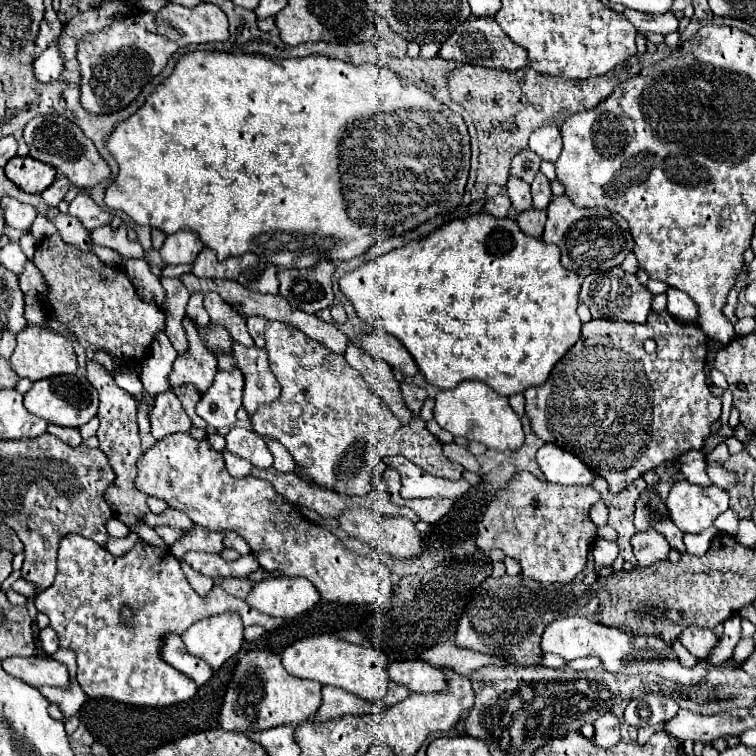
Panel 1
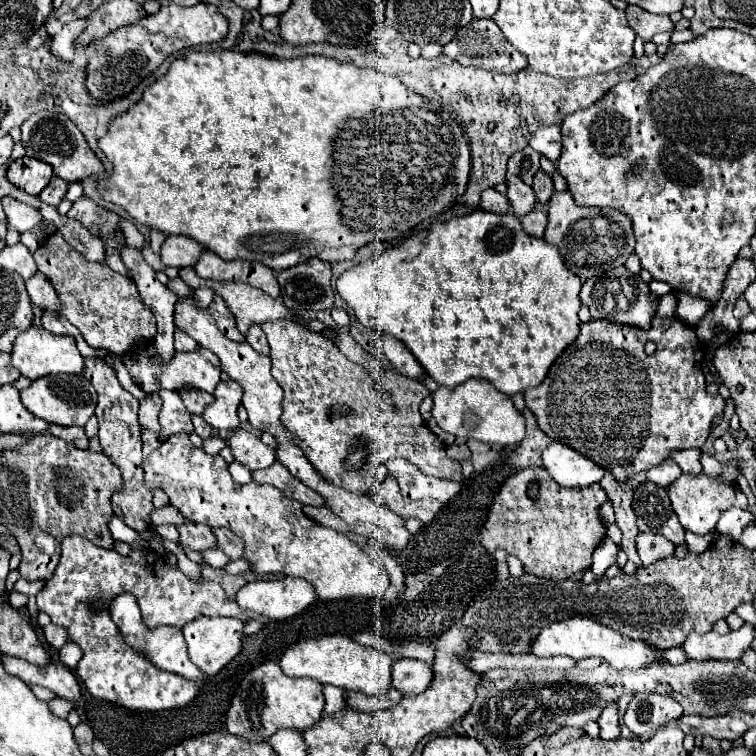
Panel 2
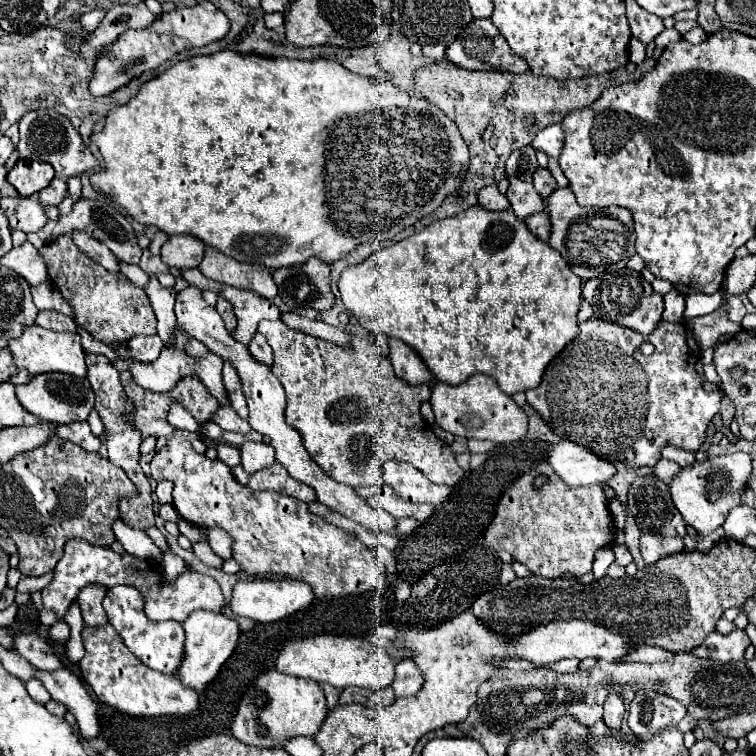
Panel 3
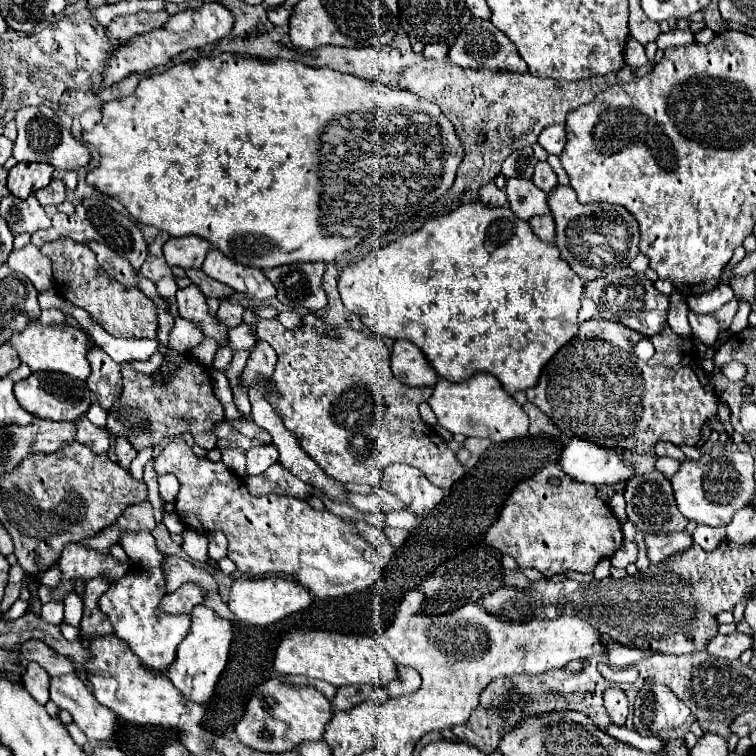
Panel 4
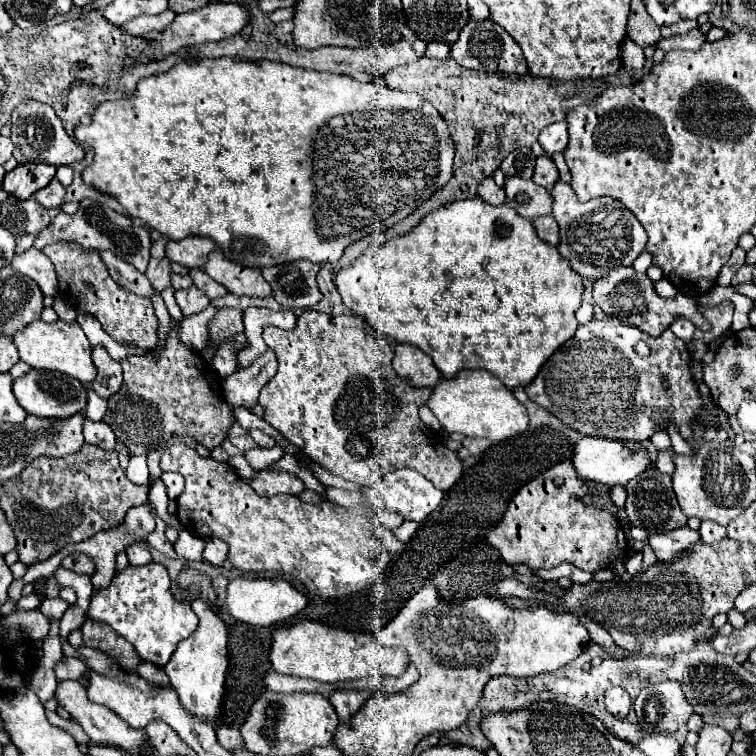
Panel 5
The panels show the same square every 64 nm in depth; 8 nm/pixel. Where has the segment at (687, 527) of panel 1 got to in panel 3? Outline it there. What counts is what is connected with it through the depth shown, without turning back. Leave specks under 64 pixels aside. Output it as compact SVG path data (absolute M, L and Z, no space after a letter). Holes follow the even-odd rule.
M746 452L712 456L704 462L694 462L680 470L670 482L672 500L682 514L684 522L692 526L698 534L710 534L726 522L726 516L732 508L742 504L742 496L748 490L752 474L752 456Z

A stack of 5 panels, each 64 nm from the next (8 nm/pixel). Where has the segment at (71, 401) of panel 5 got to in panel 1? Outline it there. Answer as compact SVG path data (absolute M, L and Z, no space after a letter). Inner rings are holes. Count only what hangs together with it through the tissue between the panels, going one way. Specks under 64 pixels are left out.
M82 374L52 376L32 384L32 388L24 394L24 406L30 414L44 418L46 422L52 422L56 426L80 428L82 424L86 424L90 418L96 416L98 392L86 378L82 378Z

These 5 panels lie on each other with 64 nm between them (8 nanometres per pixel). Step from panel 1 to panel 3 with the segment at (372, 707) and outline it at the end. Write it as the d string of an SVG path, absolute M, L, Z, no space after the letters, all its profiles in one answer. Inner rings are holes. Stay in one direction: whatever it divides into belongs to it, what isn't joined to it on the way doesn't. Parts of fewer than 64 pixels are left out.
M327 683L320 684L320 687L324 692L328 706L334 708L336 702L338 702L338 696L340 696L340 688L330 686L330 684Z

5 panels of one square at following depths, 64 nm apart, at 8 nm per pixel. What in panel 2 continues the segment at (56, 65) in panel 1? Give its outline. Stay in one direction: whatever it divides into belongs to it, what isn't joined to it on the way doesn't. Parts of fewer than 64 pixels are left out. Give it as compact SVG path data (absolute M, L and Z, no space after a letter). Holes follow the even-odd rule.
M80 18L65 24L52 40L52 54L59 60L72 61L75 55L75 39L87 26L87 19Z

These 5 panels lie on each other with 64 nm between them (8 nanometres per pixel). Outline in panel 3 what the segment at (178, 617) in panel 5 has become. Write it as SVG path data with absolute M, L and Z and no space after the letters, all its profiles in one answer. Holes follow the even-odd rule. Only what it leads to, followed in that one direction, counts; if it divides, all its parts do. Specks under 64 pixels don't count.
M114 586L106 592L106 598L102 602L108 614L108 622L122 636L130 652L134 652L148 668L162 674L172 674L180 666L180 656L184 648L184 626L178 620L152 622L144 612L144 604L144 594L134 586Z

